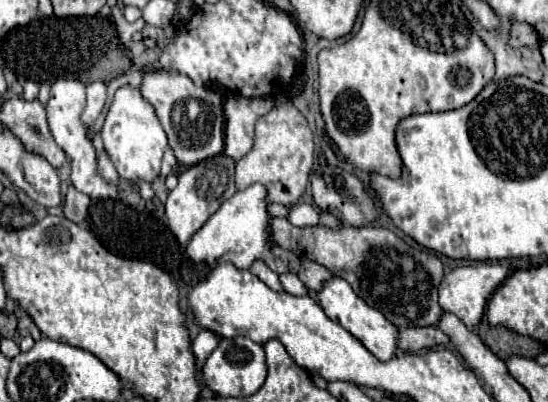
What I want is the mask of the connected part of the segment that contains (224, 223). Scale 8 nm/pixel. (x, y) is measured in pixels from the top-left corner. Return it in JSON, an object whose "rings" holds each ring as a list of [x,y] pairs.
{"rings":[[[260,183],[234,193],[228,201],[220,205],[220,209],[204,223],[200,231],[196,231],[186,247],[186,255],[194,263],[232,263],[236,269],[250,269],[256,259],[264,259],[266,265],[276,273],[298,271],[300,259],[292,251],[284,251],[280,247],[270,249],[266,243],[270,215],[266,211],[264,187]]]}

